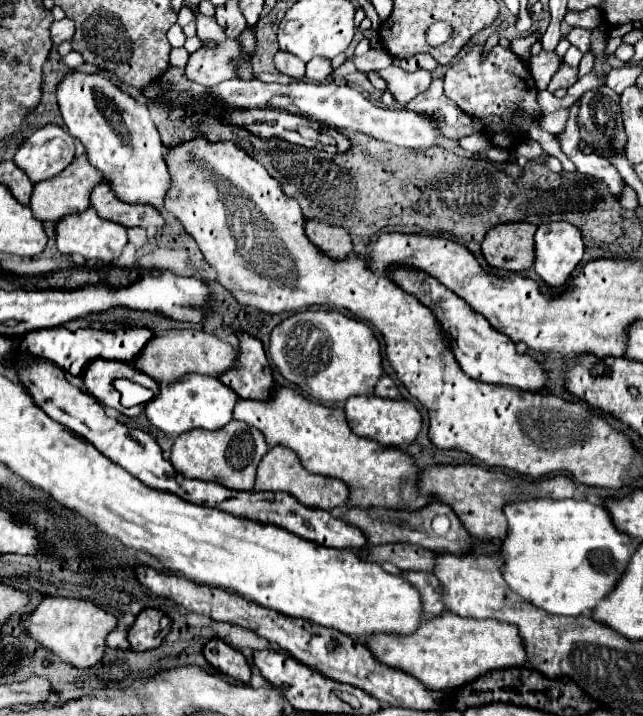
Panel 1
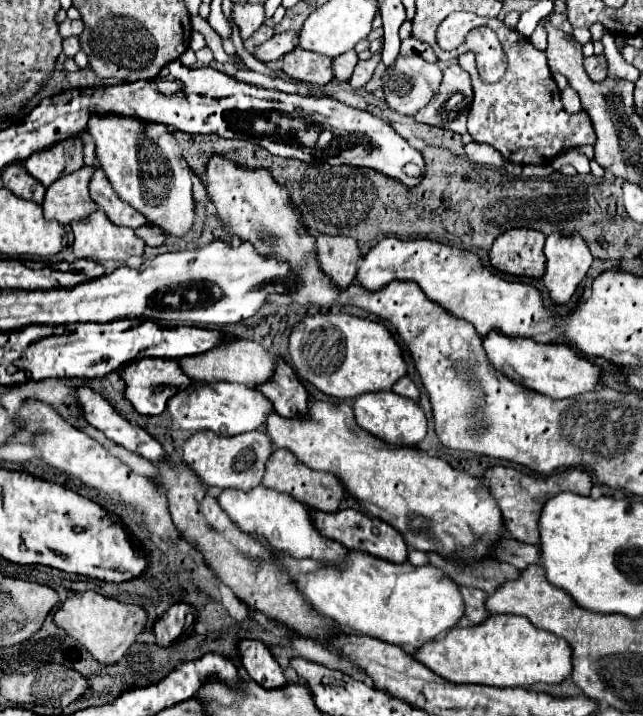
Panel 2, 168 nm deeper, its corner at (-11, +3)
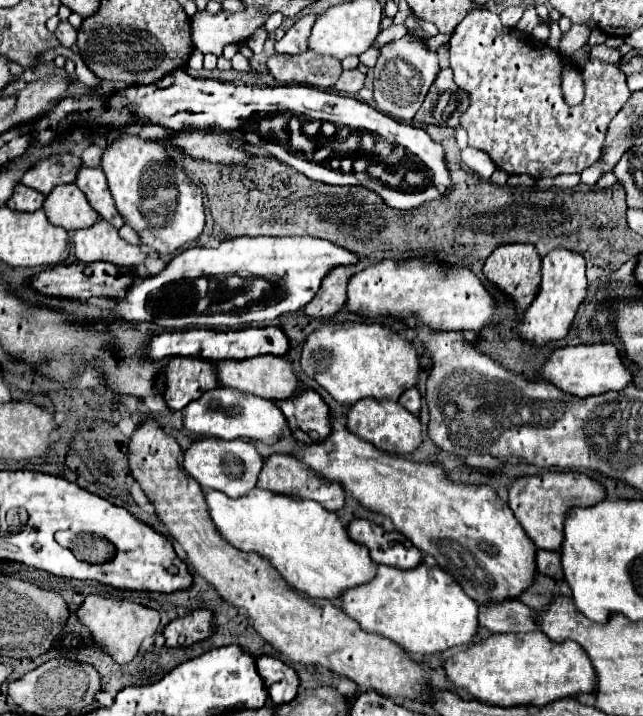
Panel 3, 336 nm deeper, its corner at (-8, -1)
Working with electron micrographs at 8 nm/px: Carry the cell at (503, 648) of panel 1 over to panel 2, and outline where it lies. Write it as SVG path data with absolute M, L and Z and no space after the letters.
M491 615L485 623L463 629L455 627L447 633L447 637L427 643L415 653L417 661L423 661L431 671L439 673L439 677L451 683L477 683L477 685L491 685L491 687L529 687L537 683L559 685L561 681L571 677L573 671L573 651L569 643L545 629L537 629L531 625L527 617L515 615Z

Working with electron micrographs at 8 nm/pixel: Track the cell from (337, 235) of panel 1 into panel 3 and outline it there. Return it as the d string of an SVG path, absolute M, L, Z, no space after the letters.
M340 265L324 277L316 297L304 307L304 313L310 317L332 317L346 303L346 285L350 281L348 267Z

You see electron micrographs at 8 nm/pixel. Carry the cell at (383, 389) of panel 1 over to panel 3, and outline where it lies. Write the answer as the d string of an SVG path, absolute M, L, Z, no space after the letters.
M410 387L408 391L404 391L398 399L400 405L404 405L410 413L418 413L420 411L420 393L416 387Z

